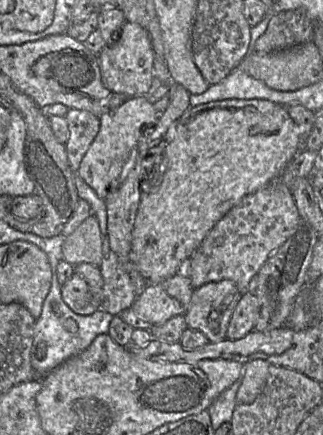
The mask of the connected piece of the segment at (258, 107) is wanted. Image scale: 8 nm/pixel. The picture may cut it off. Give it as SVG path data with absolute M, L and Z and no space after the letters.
M226 99L189 107L177 122L171 125L166 136L166 143L164 160L161 160L161 162L155 166L158 168L158 171L162 171L163 169L165 171L159 185L153 189L149 189L149 186L145 188L143 181L142 188L141 181L141 198L134 222L129 254L131 265L142 275L148 284L161 283L183 271L186 262L193 256L213 227L237 205L243 197L256 192L278 179L284 168L297 152L305 150L301 149L300 127L289 116L287 108L266 99Z

